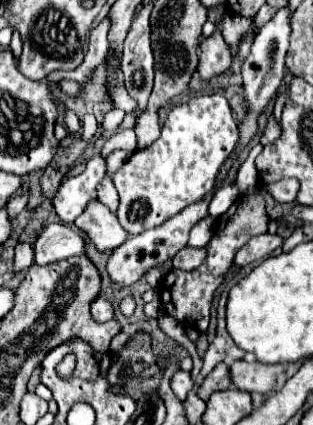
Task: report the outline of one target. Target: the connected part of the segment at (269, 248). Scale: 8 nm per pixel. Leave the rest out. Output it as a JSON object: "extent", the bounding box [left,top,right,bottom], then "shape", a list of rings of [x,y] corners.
{"extent":[236,232,284,266],"shape":[[[264,232],[264,234],[258,234],[254,238],[250,238],[238,252],[236,252],[236,264],[238,266],[246,266],[250,262],[256,262],[260,258],[266,258],[268,254],[272,254],[276,248],[280,248],[284,242],[282,236],[278,234],[270,234],[270,232]]]}

